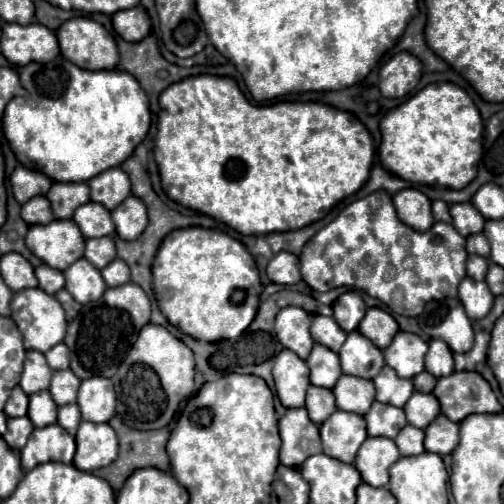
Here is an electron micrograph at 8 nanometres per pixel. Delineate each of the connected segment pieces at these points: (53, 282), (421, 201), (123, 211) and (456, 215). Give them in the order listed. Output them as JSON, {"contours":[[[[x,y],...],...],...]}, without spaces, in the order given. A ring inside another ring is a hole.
{"contours":[[[[40,264],[36,270],[36,278],[38,278],[38,286],[48,292],[48,294],[56,294],[60,288],[64,288],[64,274],[56,268],[50,268],[46,264]]],[[[414,188],[400,190],[398,194],[394,194],[394,206],[398,218],[416,232],[426,232],[434,224],[430,212],[430,200],[420,190]]],[[[128,196],[116,210],[112,210],[116,234],[122,240],[136,240],[148,226],[146,206],[140,198]]],[[[470,202],[464,204],[452,204],[450,206],[450,214],[454,218],[454,228],[468,238],[470,234],[478,234],[484,228],[484,218],[480,216],[480,212],[476,212],[476,208]]]]}

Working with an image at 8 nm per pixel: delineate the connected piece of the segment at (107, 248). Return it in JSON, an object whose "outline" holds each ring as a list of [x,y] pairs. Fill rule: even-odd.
{"outline":[[[112,236],[104,238],[90,238],[86,240],[86,252],[84,258],[92,262],[98,270],[102,270],[106,264],[110,264],[116,258],[116,246]]]}

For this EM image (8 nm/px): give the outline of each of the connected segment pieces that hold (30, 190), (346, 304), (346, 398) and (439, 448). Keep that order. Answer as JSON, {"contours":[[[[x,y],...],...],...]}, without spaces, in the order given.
{"contours":[[[[18,166],[10,178],[12,182],[12,192],[14,198],[24,204],[24,200],[30,200],[32,196],[42,196],[48,192],[48,188],[52,186],[52,180],[48,176],[44,176],[42,172],[36,170],[28,170],[24,166]]],[[[344,292],[334,304],[334,320],[344,328],[344,332],[352,332],[358,328],[360,320],[366,314],[366,304],[356,292]]],[[[340,376],[338,384],[332,388],[336,396],[336,406],[344,412],[356,412],[364,416],[374,402],[374,384],[358,376]]],[[[436,416],[436,420],[426,428],[424,448],[440,456],[452,454],[458,444],[458,424],[450,422],[446,416]]]]}

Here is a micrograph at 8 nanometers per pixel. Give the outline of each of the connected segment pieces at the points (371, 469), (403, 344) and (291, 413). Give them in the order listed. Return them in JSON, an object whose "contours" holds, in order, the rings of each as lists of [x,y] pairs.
{"contours":[[[[368,438],[364,448],[356,454],[354,466],[362,474],[362,480],[372,486],[388,484],[388,468],[400,458],[400,452],[390,438]]],[[[398,332],[392,344],[384,350],[384,360],[390,368],[396,370],[400,378],[414,378],[424,370],[424,356],[428,344],[410,332]]],[[[290,408],[280,418],[282,452],[280,462],[290,468],[300,468],[308,456],[322,452],[318,426],[308,418],[306,408]]]]}

